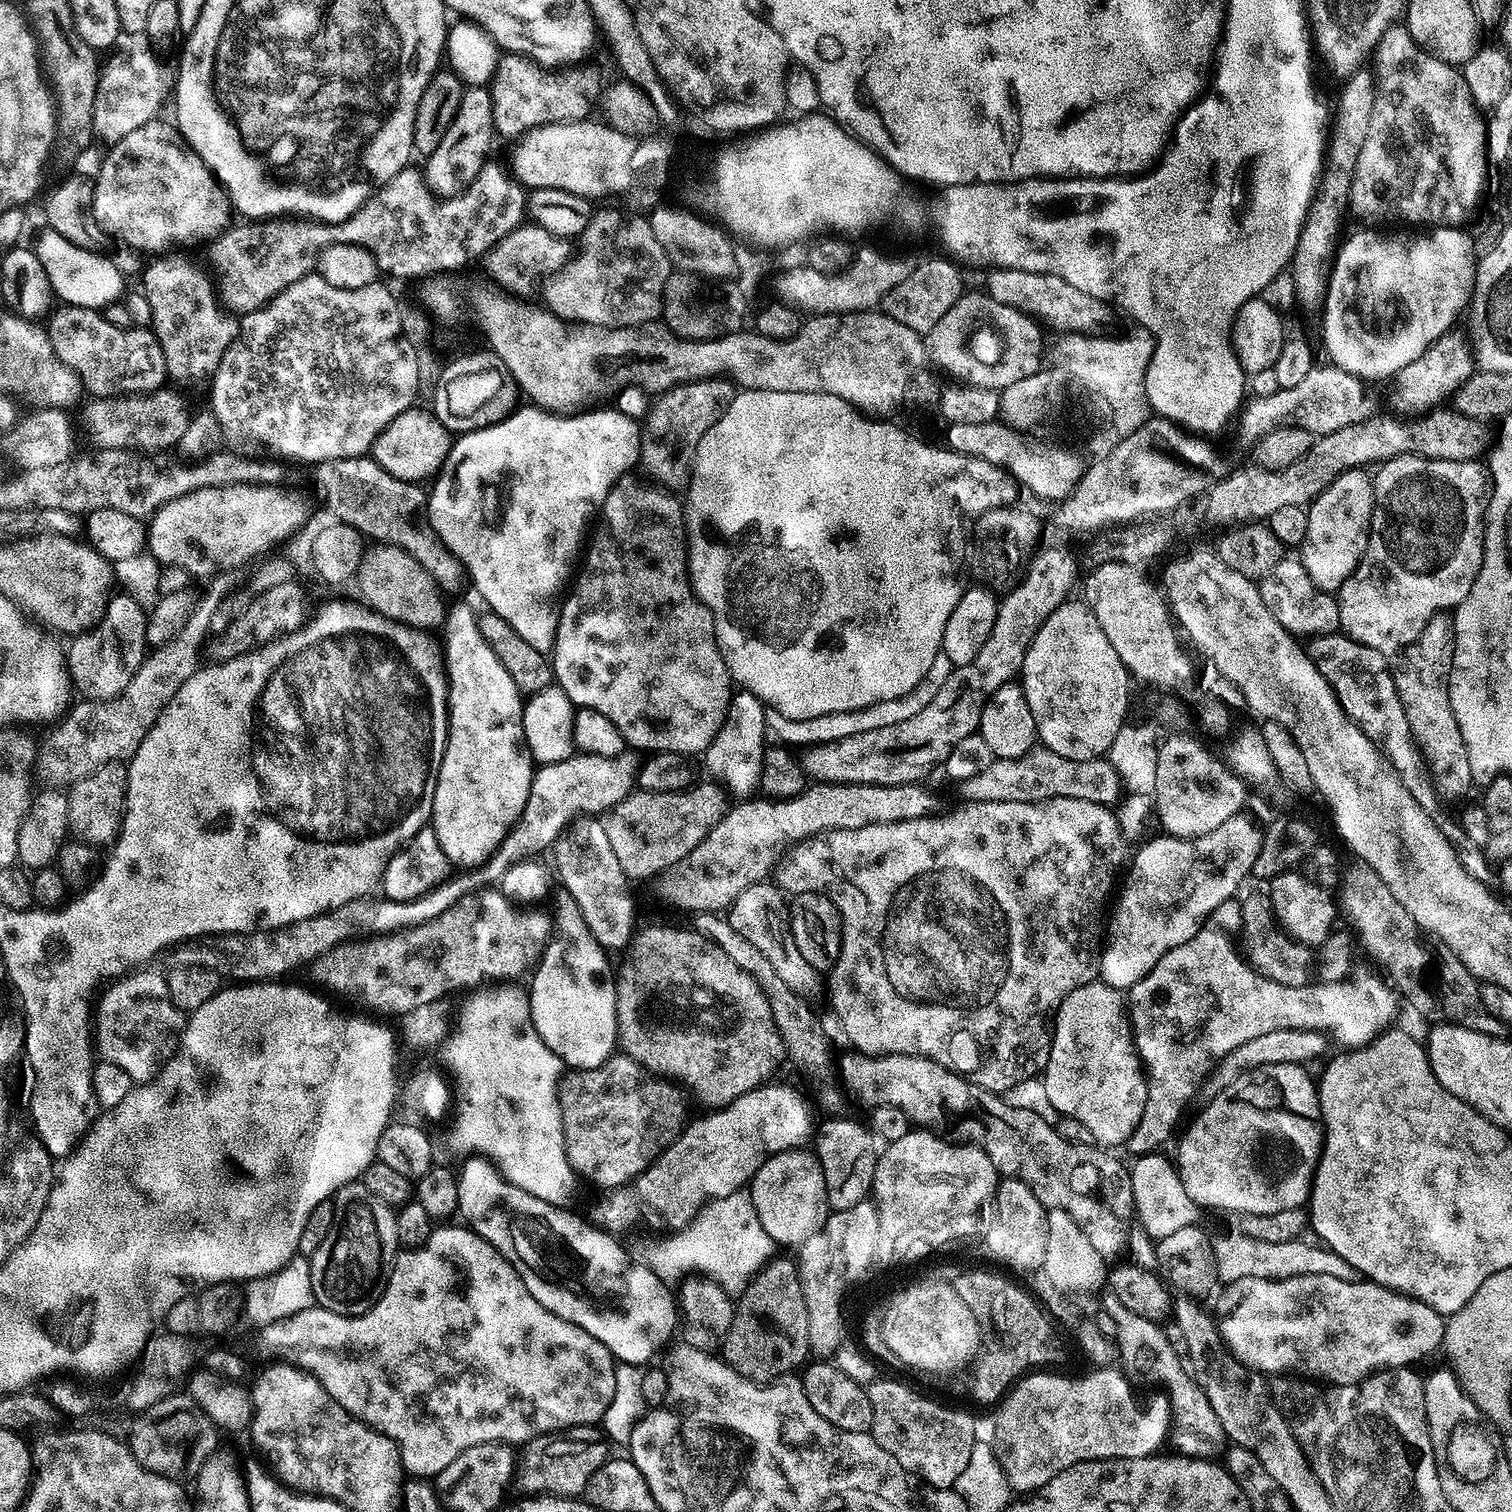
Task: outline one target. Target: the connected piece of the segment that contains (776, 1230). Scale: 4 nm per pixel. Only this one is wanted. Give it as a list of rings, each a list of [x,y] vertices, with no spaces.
[[[792,1149],[774,1155],[750,1178],[748,1187],[758,1218],[769,1235],[793,1248],[807,1242],[828,1220],[819,1157],[809,1149]]]

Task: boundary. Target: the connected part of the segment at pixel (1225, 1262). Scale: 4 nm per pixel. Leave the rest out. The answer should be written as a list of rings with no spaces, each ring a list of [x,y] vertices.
[[[1220,1236],[1213,1239],[1217,1279],[1221,1283],[1237,1281],[1238,1278],[1258,1277],[1271,1280],[1298,1277],[1302,1274],[1330,1274],[1344,1282],[1360,1280],[1361,1274],[1350,1262],[1338,1257],[1323,1245],[1306,1242],[1305,1239],[1291,1240],[1290,1242],[1265,1242],[1252,1239],[1249,1236]]]

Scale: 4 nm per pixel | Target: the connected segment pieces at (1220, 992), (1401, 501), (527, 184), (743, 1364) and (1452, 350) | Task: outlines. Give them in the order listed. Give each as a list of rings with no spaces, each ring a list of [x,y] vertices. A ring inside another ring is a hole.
[[[1208,926],[1201,927],[1200,931],[1194,934],[1188,942],[1184,942],[1180,946],[1175,946],[1174,949],[1170,950],[1162,958],[1159,958],[1157,965],[1126,992],[1126,1011],[1132,1026],[1132,1038],[1136,1042],[1136,1052],[1140,1056],[1140,1062],[1148,1081],[1146,1106],[1142,1110],[1142,1118],[1138,1122],[1138,1126],[1130,1134],[1126,1145],[1127,1151],[1132,1151],[1132,1156],[1136,1158],[1143,1156],[1144,1153],[1155,1153],[1160,1148],[1159,1144],[1167,1138],[1186,1100],[1191,1095],[1194,1096],[1197,1093],[1198,1076],[1196,1080],[1196,1072],[1201,1071],[1200,1073],[1203,1073],[1213,1062],[1225,1056],[1230,1050],[1234,1050],[1234,1046],[1242,1046],[1242,1042],[1250,1042],[1250,1038],[1258,1038],[1258,1034],[1270,1034],[1270,1030],[1308,1030],[1310,1032],[1323,1033],[1333,1045],[1341,1044],[1339,1047],[1344,1050],[1366,1047],[1366,1045],[1376,1039],[1377,1036],[1395,1021],[1392,1019],[1396,1016],[1396,1000],[1398,1004],[1398,996],[1391,987],[1388,987],[1389,989],[1363,988],[1362,985],[1351,984],[1350,981],[1351,979],[1345,978],[1338,982],[1330,982],[1329,984],[1323,982],[1306,982],[1302,986],[1290,986],[1289,988],[1282,986],[1278,982],[1270,982],[1270,978],[1254,972],[1252,967],[1247,964],[1247,961],[1238,952],[1237,954],[1232,952],[1227,938],[1218,929],[1208,928]]]
[[[1396,456],[1392,460],[1383,461],[1375,469],[1371,477],[1372,482],[1372,521],[1368,527],[1368,544],[1364,548],[1364,556],[1360,565],[1352,571],[1350,578],[1340,587],[1338,599],[1340,601],[1340,628],[1343,635],[1352,640],[1362,642],[1362,646],[1370,646],[1384,656],[1395,657],[1407,644],[1412,644],[1418,637],[1426,622],[1430,618],[1454,610],[1470,594],[1470,586],[1474,586],[1474,578],[1478,578],[1478,570],[1482,566],[1484,557],[1484,526],[1488,510],[1490,495],[1490,477],[1485,465],[1480,460],[1463,460],[1450,462],[1449,460],[1431,460],[1421,456]]]
[[[584,118],[570,120],[551,120],[542,122],[525,132],[515,133],[513,140],[504,148],[504,172],[508,183],[515,184],[525,193],[541,192],[542,190],[570,190],[570,194],[588,192],[588,188],[596,188],[600,184],[600,164],[588,156],[588,128],[584,128]]]
[[[782,1259],[757,1277],[749,1287],[749,1292],[745,1293],[745,1297],[739,1302],[739,1306],[734,1309],[733,1320],[720,1344],[720,1356],[723,1356],[737,1377],[752,1383],[764,1384],[772,1378],[789,1375],[794,1371],[792,1369],[801,1365],[803,1357],[801,1299],[802,1293],[797,1284],[797,1268],[793,1259]]]
[[[1449,330],[1442,334],[1419,358],[1414,358],[1410,366],[1402,366],[1391,377],[1392,404],[1396,407],[1395,415],[1400,418],[1420,418],[1439,409],[1443,400],[1451,401],[1456,391],[1467,382],[1474,371],[1474,357],[1470,342],[1463,331]]]

